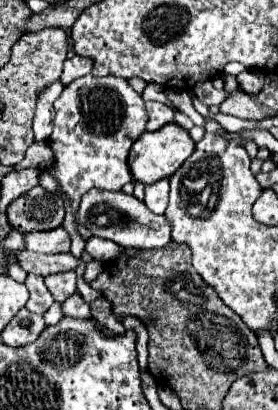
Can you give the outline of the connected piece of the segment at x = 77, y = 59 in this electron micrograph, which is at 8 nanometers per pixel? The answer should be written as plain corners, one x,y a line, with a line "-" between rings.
74,56
74,58
68,58
64,62
64,70
62,70
60,80
64,86
68,86
76,78
86,76
90,72
92,72
92,60
86,60
86,56

